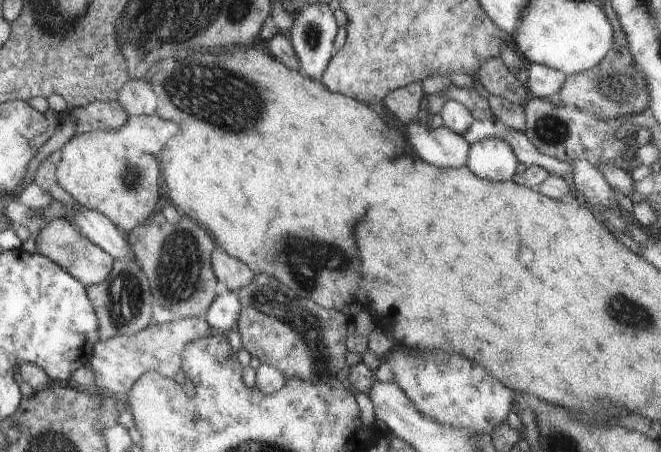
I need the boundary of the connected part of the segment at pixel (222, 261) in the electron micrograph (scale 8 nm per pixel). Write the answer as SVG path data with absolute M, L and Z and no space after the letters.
M219 247L211 250L209 264L211 264L211 272L213 272L215 280L223 283L227 291L236 291L245 284L249 284L254 275L246 264L229 256Z

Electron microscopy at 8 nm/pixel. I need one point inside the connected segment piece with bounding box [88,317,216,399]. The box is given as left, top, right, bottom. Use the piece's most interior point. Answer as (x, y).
(115, 363)

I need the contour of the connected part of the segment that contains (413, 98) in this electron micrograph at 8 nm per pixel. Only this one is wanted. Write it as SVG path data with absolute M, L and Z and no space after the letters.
M415 81L389 92L382 98L380 104L404 126L409 122L416 121L416 114L419 112L419 104L421 104L424 94L421 83Z

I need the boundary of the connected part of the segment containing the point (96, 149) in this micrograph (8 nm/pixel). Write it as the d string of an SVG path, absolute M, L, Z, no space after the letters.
M90 130L76 134L59 149L59 154L54 175L57 186L75 203L106 216L115 228L127 233L154 212L162 193L157 157L123 146L117 131Z

